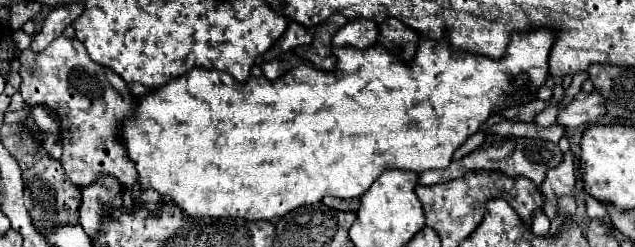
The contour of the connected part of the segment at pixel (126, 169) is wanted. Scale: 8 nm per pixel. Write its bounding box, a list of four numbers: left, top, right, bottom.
[19,36,137,188]

